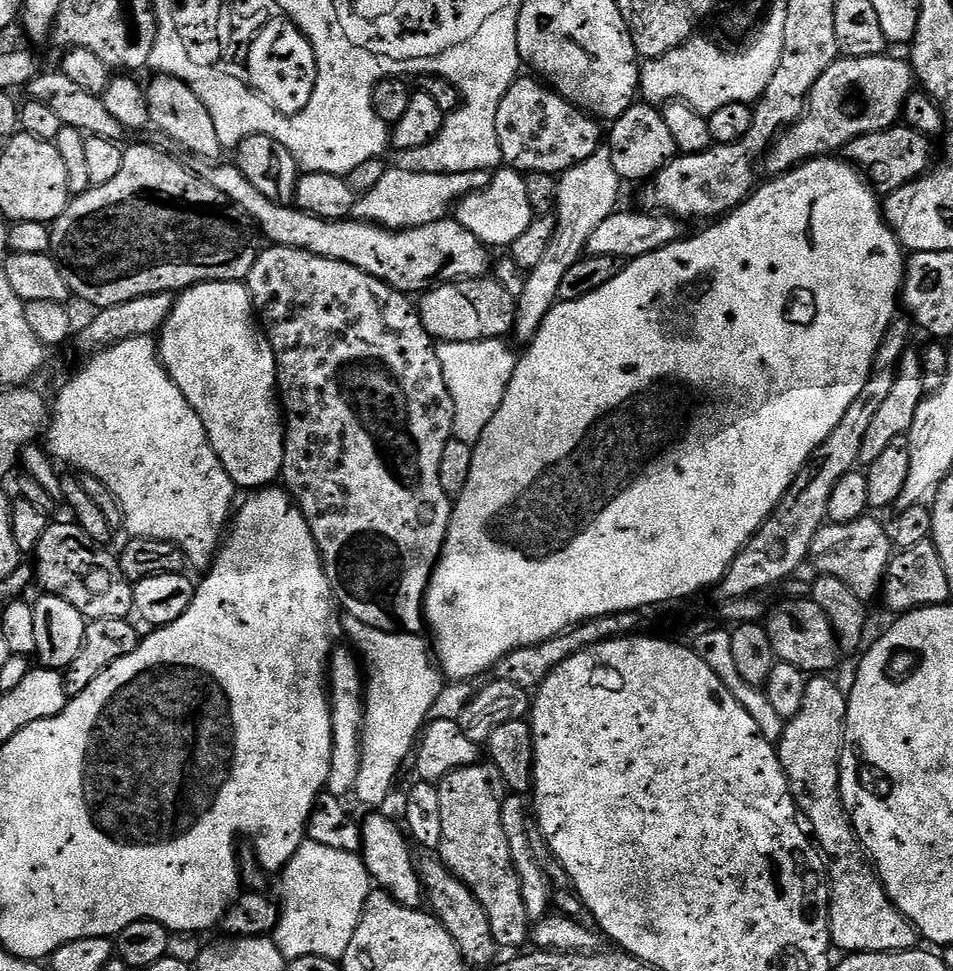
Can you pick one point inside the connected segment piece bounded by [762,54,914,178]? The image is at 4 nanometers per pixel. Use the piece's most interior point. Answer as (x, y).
(858, 95)

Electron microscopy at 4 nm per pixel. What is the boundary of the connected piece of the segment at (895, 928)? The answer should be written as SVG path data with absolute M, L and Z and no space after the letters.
M816 674L806 686L806 699L802 702L802 710L794 714L794 718L784 725L784 733L779 743L780 765L792 787L792 797L796 800L799 815L806 821L815 843L818 845L826 861L826 879L830 885L830 903L828 905L828 921L832 935L832 947L841 953L849 952L905 952L918 944L918 933L915 924L896 908L884 883L876 874L876 869L844 809L840 793L840 755L844 749L844 723L848 709L848 697L845 689L839 688L828 674Z

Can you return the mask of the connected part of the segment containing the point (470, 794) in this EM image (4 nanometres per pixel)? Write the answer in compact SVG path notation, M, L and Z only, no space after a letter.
M491 762L471 764L454 770L438 781L438 799L442 805L442 842L438 849L438 859L453 872L458 879L482 902L494 930L494 938L501 949L516 948L528 944L534 921L528 916L526 902L522 900L522 886L518 882L516 867L510 854L510 842L506 842L506 830L502 826L502 806L506 795L506 785L502 774Z

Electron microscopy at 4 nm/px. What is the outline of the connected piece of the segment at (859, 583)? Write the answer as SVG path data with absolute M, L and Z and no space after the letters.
M866 514L845 524L825 523L814 538L810 557L810 563L819 575L842 578L842 582L846 582L846 586L850 586L850 590L854 590L854 594L865 602L871 601L894 555L889 529L884 529L872 516L875 515Z

